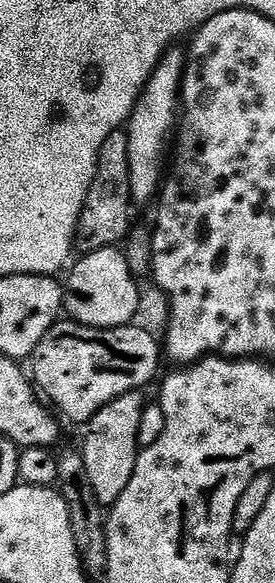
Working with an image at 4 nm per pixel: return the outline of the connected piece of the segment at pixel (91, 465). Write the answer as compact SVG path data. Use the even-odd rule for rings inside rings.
M142 390L130 391L105 405L86 424L87 436L83 439L81 450L85 469L89 469L89 481L93 481L93 493L102 501L104 508L110 509L125 493L133 477L133 469L139 460L141 450L137 441L137 429L141 429L141 413L145 406Z

